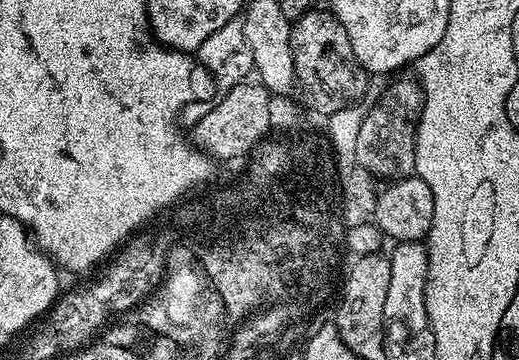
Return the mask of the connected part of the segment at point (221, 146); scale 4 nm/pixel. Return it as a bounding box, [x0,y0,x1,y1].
[192,79,272,162]

